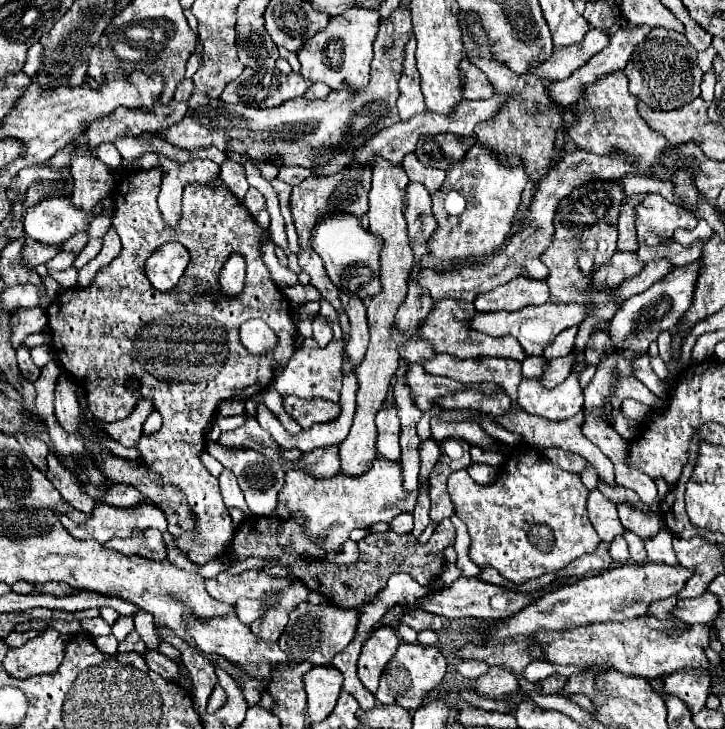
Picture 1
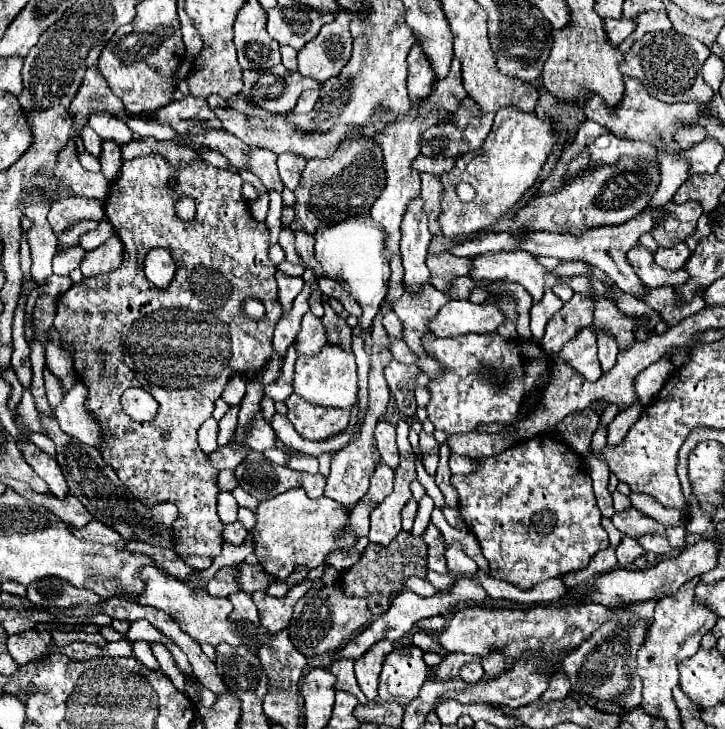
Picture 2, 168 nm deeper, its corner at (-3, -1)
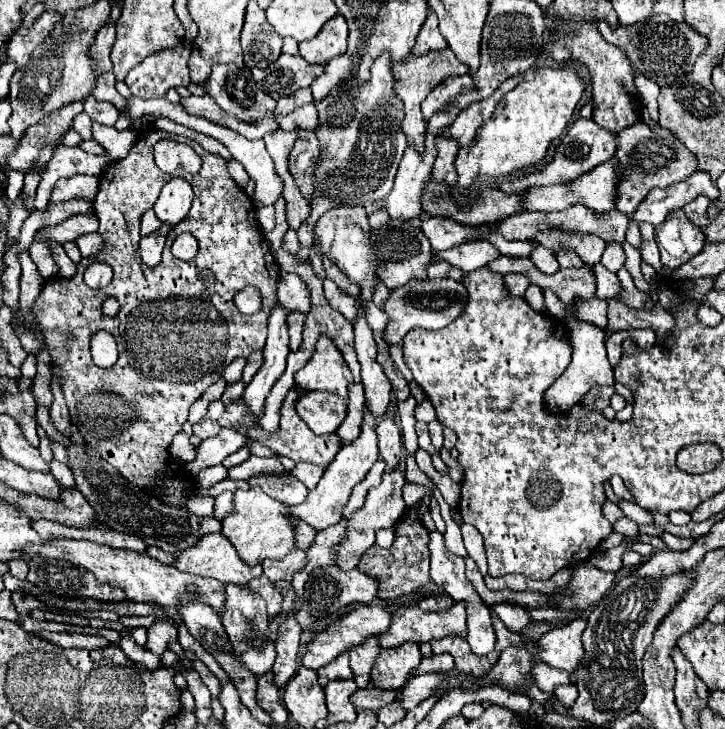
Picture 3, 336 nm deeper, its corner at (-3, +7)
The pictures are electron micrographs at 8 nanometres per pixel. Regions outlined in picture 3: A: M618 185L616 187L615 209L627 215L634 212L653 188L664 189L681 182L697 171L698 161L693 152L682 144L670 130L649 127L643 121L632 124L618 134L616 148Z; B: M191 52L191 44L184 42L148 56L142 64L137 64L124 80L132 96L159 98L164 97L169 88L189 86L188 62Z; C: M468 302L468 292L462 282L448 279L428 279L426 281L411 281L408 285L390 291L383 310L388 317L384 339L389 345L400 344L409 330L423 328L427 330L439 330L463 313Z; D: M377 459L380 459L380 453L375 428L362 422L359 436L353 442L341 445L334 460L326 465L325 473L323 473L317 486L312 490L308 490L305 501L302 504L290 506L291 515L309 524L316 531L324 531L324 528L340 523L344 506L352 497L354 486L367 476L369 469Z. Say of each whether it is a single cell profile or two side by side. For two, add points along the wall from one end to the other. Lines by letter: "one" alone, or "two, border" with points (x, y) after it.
A: one
B: one
C: one
D: one

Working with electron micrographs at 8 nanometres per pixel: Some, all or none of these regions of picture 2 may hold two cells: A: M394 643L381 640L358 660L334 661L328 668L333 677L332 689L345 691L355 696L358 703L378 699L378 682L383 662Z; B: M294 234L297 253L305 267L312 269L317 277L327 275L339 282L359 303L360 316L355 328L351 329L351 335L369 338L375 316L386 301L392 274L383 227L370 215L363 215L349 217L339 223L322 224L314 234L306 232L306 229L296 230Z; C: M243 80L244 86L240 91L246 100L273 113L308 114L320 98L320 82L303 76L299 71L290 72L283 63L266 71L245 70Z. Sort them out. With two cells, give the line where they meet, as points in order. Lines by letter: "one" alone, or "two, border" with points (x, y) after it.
A: two, border (354, 660), (353, 671), (355, 679), (360, 691), (367, 700)
B: two, border (314, 234), (313, 256), (324, 274)
C: two, border (319, 89), (306, 89), (290, 109), (291, 112)

